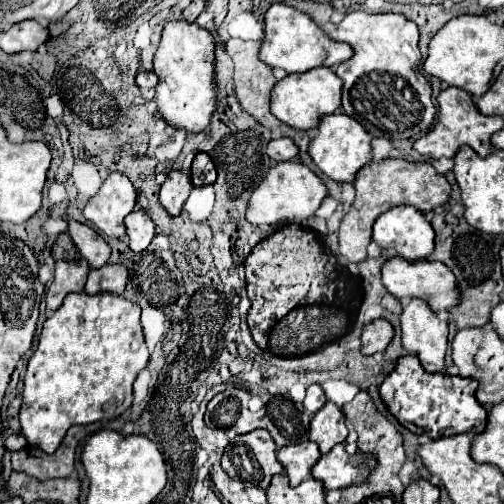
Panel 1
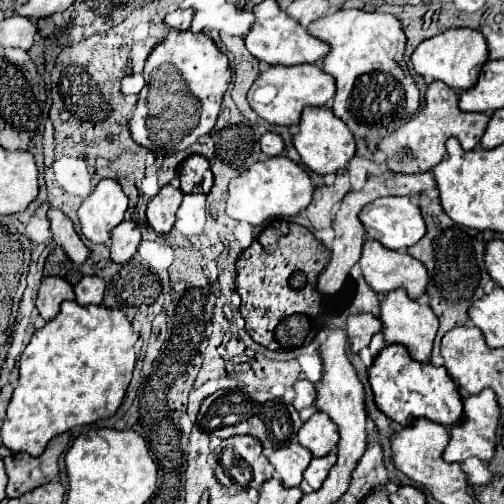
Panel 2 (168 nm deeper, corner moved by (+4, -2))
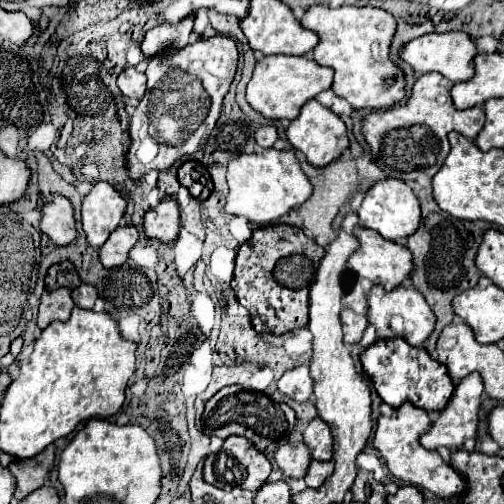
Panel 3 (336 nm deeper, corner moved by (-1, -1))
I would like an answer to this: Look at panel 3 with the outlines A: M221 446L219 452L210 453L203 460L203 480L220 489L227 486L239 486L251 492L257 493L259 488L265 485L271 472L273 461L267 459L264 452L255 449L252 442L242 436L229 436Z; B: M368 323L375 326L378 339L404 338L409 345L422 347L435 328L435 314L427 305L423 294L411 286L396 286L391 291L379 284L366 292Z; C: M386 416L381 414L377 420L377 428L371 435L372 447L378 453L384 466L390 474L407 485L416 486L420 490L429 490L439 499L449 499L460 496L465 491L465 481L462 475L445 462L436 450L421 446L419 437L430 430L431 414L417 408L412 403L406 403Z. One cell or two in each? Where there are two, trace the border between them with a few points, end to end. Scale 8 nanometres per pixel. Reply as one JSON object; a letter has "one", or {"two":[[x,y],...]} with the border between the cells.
{"A":"one","B":"one","C":"one"}

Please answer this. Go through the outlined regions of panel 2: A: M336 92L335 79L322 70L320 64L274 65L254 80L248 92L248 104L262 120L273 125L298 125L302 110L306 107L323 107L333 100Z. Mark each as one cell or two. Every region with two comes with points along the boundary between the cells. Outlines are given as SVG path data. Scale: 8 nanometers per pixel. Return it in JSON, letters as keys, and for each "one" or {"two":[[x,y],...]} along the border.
{"A":"one"}

